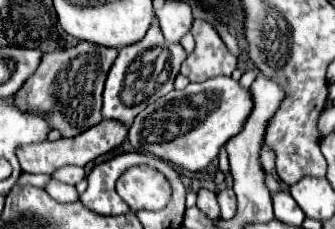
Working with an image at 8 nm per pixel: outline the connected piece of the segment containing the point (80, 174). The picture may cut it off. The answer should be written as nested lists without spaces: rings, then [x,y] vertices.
[[[61,167],[53,173],[53,179],[61,183],[69,183],[69,185],[77,185],[83,177],[85,177],[83,167]]]

